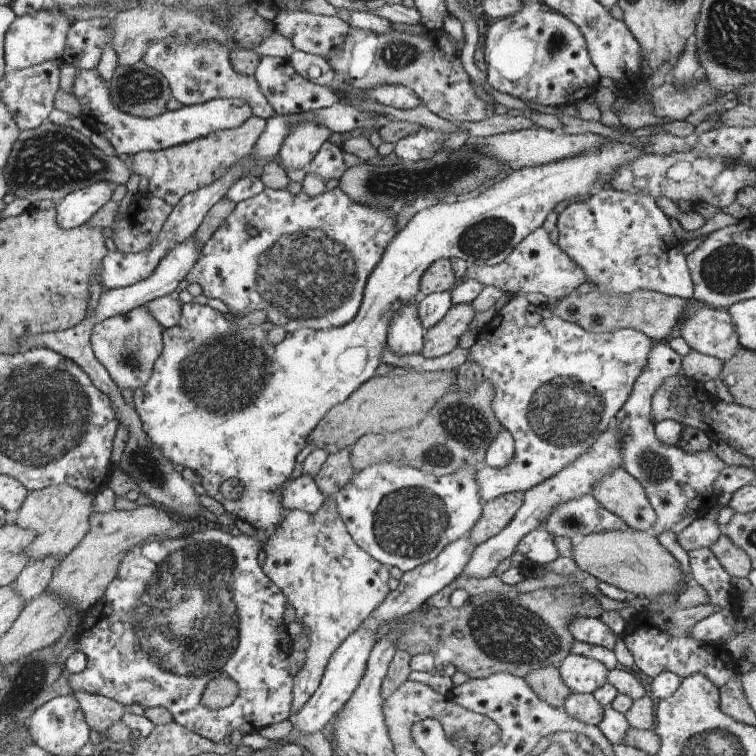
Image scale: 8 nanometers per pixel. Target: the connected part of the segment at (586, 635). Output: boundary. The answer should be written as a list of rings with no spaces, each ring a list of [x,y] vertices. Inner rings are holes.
[[[576,617],[570,624],[576,641],[613,649],[617,635],[599,617]]]

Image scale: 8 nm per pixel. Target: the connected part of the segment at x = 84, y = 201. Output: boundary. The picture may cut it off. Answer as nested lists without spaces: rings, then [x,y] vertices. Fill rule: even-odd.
[[[98,181],[94,185],[68,193],[56,207],[61,227],[73,229],[83,225],[110,200],[112,186],[108,181]]]

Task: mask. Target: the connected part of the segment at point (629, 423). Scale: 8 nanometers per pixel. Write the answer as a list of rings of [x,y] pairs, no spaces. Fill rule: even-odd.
[[[668,341],[655,342],[646,368],[635,381],[629,400],[615,418],[623,428],[623,438],[626,439],[622,446],[622,456],[624,456],[622,466],[628,474],[639,479],[658,515],[655,525],[650,530],[655,536],[668,531],[678,534],[693,520],[710,513],[718,505],[714,483],[726,466],[714,453],[713,447],[707,451],[689,453],[682,450],[679,445],[661,443],[655,433],[651,402],[664,382],[680,372],[681,356],[672,350]]]

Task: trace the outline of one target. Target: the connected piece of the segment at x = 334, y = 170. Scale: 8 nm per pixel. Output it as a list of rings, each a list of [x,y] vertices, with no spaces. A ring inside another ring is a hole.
[[[326,141],[314,155],[306,171],[321,176],[324,182],[332,180],[332,178],[339,179],[346,172],[342,150]]]

